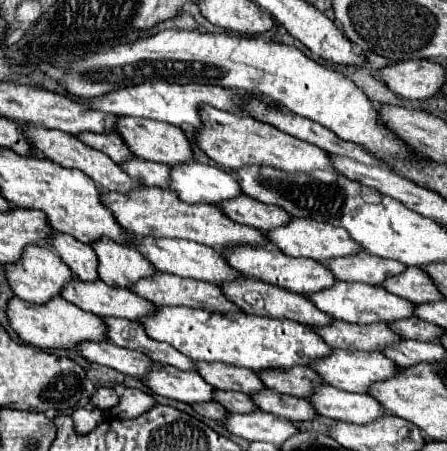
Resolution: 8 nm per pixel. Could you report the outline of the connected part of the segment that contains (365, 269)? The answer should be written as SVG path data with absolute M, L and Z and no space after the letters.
M360 250L354 256L328 260L324 264L328 268L332 268L332 272L338 280L364 282L364 284L382 284L386 278L398 276L406 270L404 264L400 264L396 260L388 260L388 258L368 254L366 250Z

